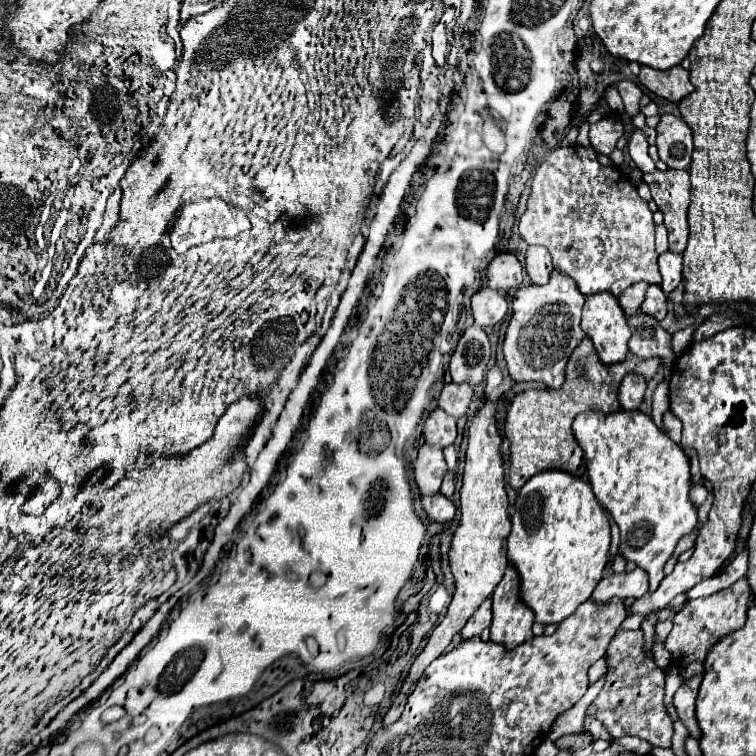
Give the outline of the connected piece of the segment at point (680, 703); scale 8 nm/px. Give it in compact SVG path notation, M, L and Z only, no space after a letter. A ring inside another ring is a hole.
M700 674L684 680L682 686L680 686L680 688L676 690L676 694L674 694L676 712L678 712L680 720L684 722L684 726L688 728L690 736L694 736L694 738L700 738L700 728L698 728L696 716L694 716L694 702L696 702L696 694L698 694L700 680L702 680Z

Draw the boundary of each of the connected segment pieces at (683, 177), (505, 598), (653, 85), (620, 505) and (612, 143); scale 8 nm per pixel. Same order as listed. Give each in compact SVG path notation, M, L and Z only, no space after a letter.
M668 168L666 172L654 170L650 174L644 174L644 182L650 186L652 200L664 214L670 250L682 254L688 244L688 220L686 220L690 204L688 170L674 170L674 168Z
M508 566L502 582L492 592L492 624L490 640L514 650L532 638L534 612L520 600L518 572Z
M642 66L638 80L650 92L654 92L660 98L666 98L668 102L680 102L684 96L688 96L694 90L690 82L690 74L682 66L674 66L666 72Z
M620 410L614 414L584 412L574 418L572 432L576 436L576 442L584 450L586 472L588 472L592 492L598 498L598 502L612 514L612 518L616 520L616 524L620 528L620 548L618 548L620 554L626 560L636 562L648 574L648 578L650 578L648 592L654 592L658 588L660 580L664 578L664 574L666 576L672 573L677 564L678 556L694 546L698 536L698 531L690 532L694 526L700 526L696 525L698 522L696 506L688 498L690 464L688 464L686 454L682 452L682 448L678 444L674 444L652 422L650 416L642 414L640 410L634 410L634 412Z
M616 112L604 116L590 126L590 144L598 154L610 154L616 148L618 138L624 134L624 124Z

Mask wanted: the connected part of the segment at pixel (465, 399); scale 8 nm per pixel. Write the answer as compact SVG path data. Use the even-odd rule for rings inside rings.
M450 382L444 386L440 398L438 398L438 406L448 412L450 416L454 418L460 418L468 412L468 406L472 402L472 396L474 396L474 390L470 384L456 384L456 382Z

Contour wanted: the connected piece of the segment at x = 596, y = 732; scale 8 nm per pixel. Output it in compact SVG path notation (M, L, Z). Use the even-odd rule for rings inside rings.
M586 718L586 728L590 730L590 734L594 736L594 740L614 740L606 730L604 730L604 726L600 726L600 722L596 722L596 718Z

